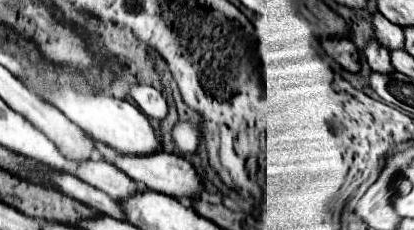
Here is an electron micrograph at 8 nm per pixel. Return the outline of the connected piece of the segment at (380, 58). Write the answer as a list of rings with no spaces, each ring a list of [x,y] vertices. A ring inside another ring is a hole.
[[[373,37],[367,41],[367,45],[363,49],[363,57],[373,71],[385,71],[385,73],[393,71],[391,61],[389,61],[389,51],[383,45],[379,45],[377,39],[373,39]]]

